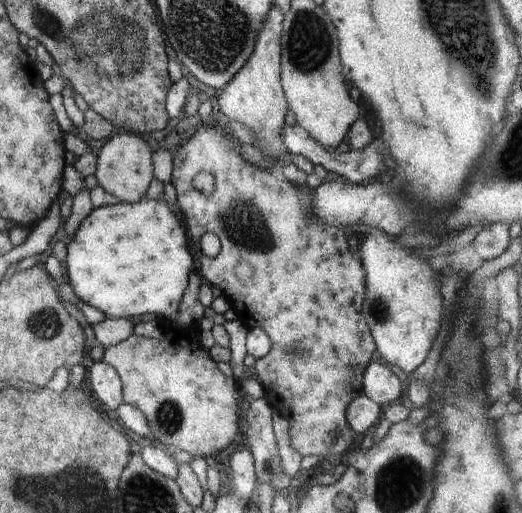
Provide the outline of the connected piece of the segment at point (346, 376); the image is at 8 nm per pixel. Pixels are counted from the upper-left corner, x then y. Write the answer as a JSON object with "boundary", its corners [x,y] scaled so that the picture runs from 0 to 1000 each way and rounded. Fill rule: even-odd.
{"boundary":[[[416,238],[406,244],[385,242],[375,257],[358,273],[356,281],[343,287],[339,300],[331,306],[331,335],[330,335],[330,359],[339,372],[339,394],[335,405],[343,415],[343,421],[351,427],[352,442],[356,444],[358,458],[362,460],[368,497],[375,511],[375,524],[406,558],[423,561],[427,575],[435,577],[441,589],[441,600],[452,608],[452,616],[458,624],[467,626],[475,639],[496,637],[521,667],[519,682],[511,694],[492,700],[487,715],[489,725],[494,729],[494,737],[502,754],[506,756],[508,778],[521,791],[523,797],[531,797],[536,809],[550,819],[556,830],[556,860],[559,871],[577,885],[579,891],[592,889],[592,885],[603,885],[613,895],[626,893],[638,897],[642,889],[651,889],[661,883],[669,869],[678,862],[682,846],[672,838],[663,817],[665,789],[688,770],[695,770],[695,739],[701,717],[711,708],[711,694],[718,686],[720,674],[709,649],[709,639],[692,612],[692,596],[695,596],[695,581],[699,581],[699,530],[695,530],[695,519],[684,511],[684,503],[676,503],[669,495],[669,483],[665,483],[665,464],[661,464],[659,442],[626,441],[617,435],[598,413],[598,390],[602,380],[598,368],[586,359],[580,363],[569,363],[523,333],[496,327],[483,322],[475,314],[469,314],[458,298],[458,277],[446,267],[446,261],[431,250],[423,250]],[[381,335],[398,335],[412,347],[412,370],[408,378],[395,380],[383,370],[370,366],[370,345],[377,343]],[[393,452],[408,452],[423,472],[423,489],[414,503],[398,503],[389,489],[383,487],[383,464]],[[473,513],[485,524],[485,542],[467,552],[458,546],[452,536],[450,522],[456,515]]]}

